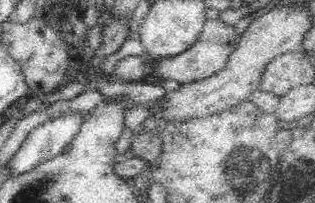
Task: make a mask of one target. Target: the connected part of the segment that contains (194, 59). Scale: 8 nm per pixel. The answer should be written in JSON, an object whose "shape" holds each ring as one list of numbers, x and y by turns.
{"shape":[[208,19,203,27,200,37,186,51,178,55,154,59,152,71,154,76,161,79,174,79,181,84,195,82,208,76,214,75,217,71,224,69,229,55,235,50,237,41,241,34,234,32,234,27,226,26,221,20]]}

